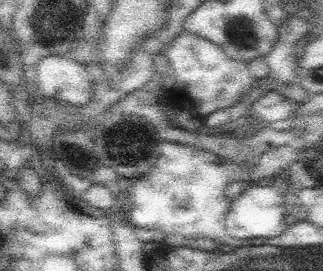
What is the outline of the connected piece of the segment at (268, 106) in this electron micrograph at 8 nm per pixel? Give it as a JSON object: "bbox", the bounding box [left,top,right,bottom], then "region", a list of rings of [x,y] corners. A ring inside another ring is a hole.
{"bbox":[252,90,302,124],"region":[[[276,90],[264,94],[262,98],[258,98],[252,104],[252,112],[264,120],[266,124],[270,122],[278,122],[278,120],[286,120],[292,118],[296,114],[296,110],[302,106],[302,100],[292,100]]]}

